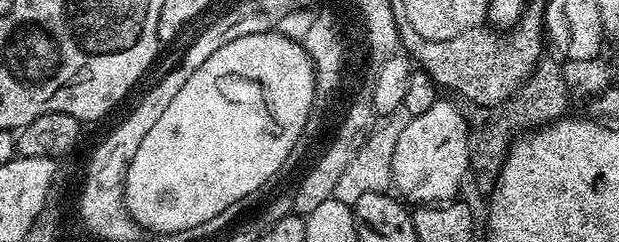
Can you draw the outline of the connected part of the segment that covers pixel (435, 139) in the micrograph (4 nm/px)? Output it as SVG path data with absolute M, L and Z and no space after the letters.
M437 98L426 114L414 116L406 130L398 134L392 163L393 189L409 205L440 206L451 201L448 199L459 190L464 176L468 175L468 123L459 107Z

